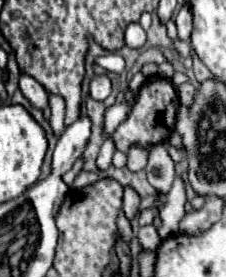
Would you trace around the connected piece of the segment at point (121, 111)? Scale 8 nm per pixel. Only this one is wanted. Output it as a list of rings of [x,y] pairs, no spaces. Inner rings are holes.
[[[135,97],[125,103],[115,103],[105,109],[105,123],[103,123],[103,137],[111,137],[111,133],[127,119],[131,107],[135,103]]]

